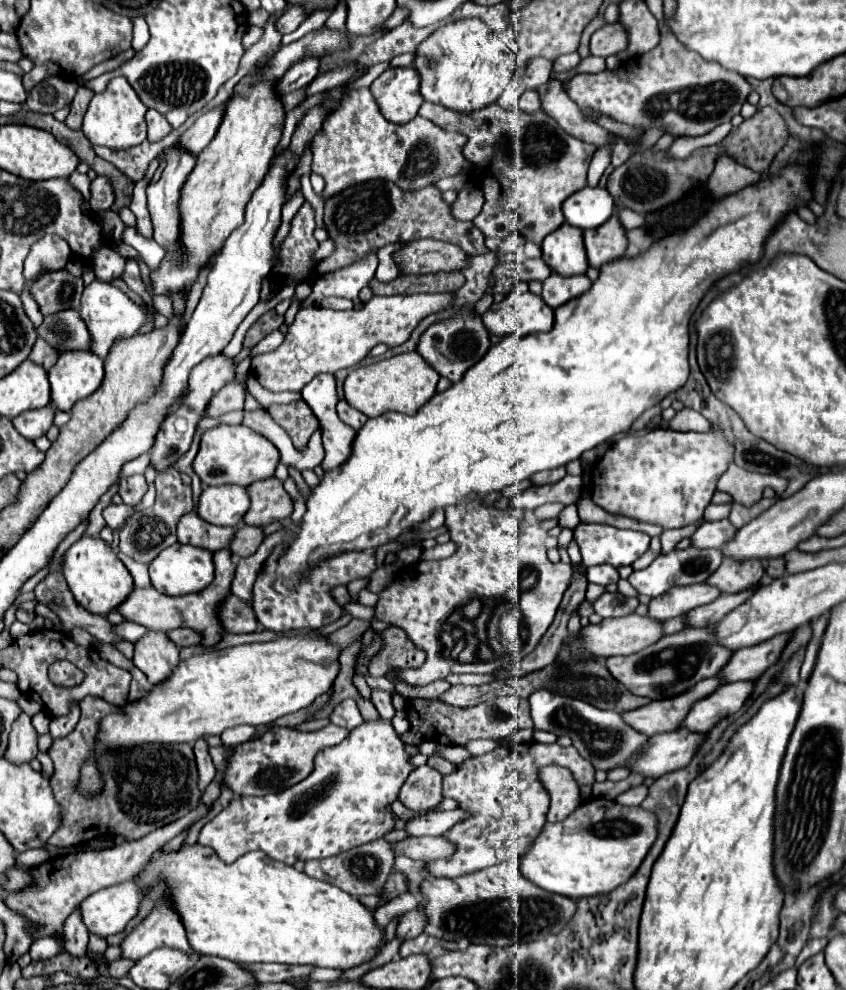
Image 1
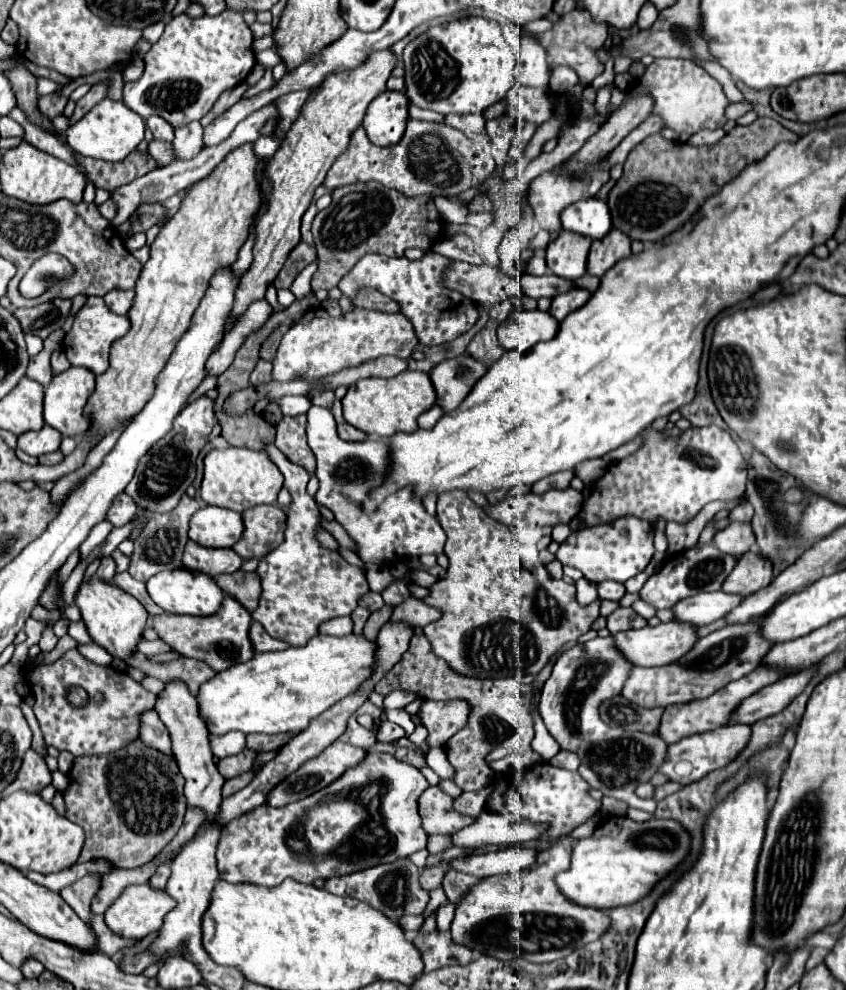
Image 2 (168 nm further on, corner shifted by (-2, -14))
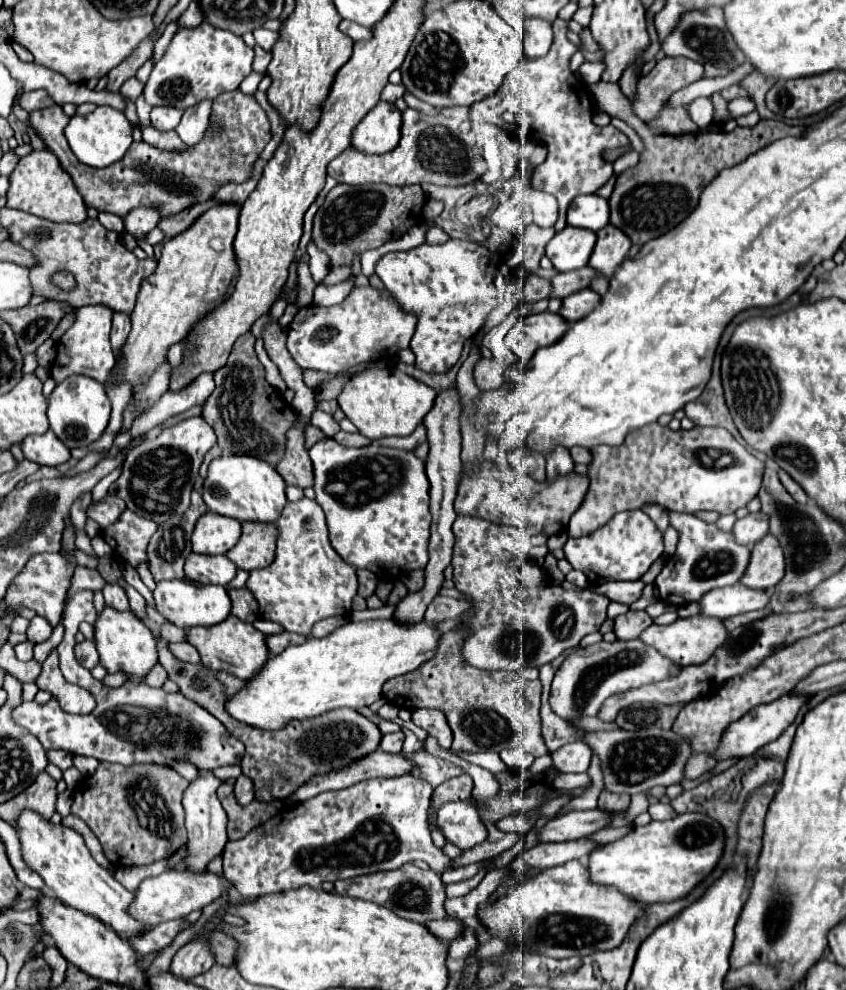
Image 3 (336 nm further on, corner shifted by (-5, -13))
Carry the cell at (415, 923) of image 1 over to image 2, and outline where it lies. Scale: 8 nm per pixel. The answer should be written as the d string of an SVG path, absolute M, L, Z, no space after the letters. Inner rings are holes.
M446 902L438 908L438 930L440 932L446 932L450 928L450 922L452 922L452 916L454 916L454 904Z

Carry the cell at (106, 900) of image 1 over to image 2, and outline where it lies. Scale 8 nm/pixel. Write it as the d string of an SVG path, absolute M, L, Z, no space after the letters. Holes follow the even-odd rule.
M148 884L128 886L104 912L104 922L114 934L122 938L144 938L162 926L162 918L170 908L174 908L174 900L168 898L164 890L154 890Z

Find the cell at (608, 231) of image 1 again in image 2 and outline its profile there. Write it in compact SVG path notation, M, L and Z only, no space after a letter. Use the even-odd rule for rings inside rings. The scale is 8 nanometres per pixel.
M610 230L606 238L594 240L590 254L588 254L588 274L602 276L606 274L618 260L628 258L630 252L630 238L622 234L622 230Z

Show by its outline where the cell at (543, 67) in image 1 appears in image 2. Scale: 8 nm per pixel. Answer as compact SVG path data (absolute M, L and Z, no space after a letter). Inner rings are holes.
M524 34L522 52L520 52L522 72L518 74L518 82L528 88L546 88L550 82L552 70L546 64L546 52L538 42L534 42L532 34Z

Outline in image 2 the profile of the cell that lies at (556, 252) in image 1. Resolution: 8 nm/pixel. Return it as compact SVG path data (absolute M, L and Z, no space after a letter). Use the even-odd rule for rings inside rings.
M560 230L558 238L552 240L546 248L546 264L550 272L572 282L584 276L590 244L592 240L582 234Z

